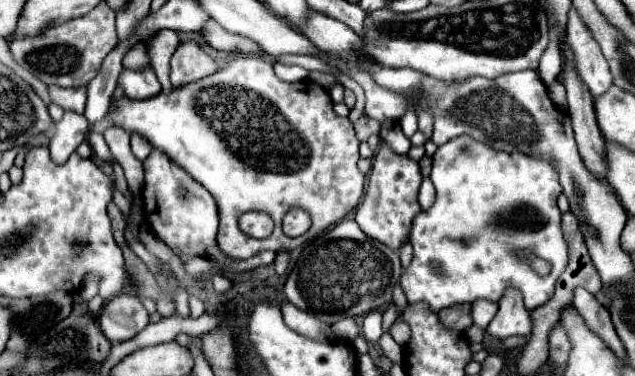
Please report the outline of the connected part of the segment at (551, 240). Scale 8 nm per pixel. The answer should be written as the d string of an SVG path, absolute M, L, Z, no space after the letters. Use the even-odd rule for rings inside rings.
M462 135L436 149L432 155L430 179L436 187L436 199L430 209L420 211L412 221L410 243L414 247L414 257L402 275L402 289L408 297L408 303L426 301L434 311L440 311L444 307L474 303L478 299L500 301L506 289L512 287L522 293L526 309L532 311L544 305L554 295L554 285L568 261L568 249L560 229L562 213L556 205L562 187L550 161L538 161L536 157L524 155L520 151L502 153ZM530 213L536 213L536 231L532 227L520 229L520 221ZM520 251L532 251L532 255L548 261L552 271L546 277L536 275L536 271L518 257Z

